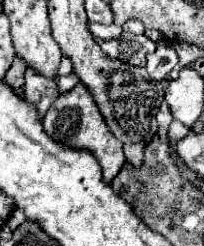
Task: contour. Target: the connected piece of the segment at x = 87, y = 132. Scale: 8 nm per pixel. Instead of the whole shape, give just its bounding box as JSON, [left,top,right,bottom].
[43,82,125,184]

